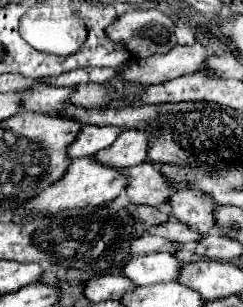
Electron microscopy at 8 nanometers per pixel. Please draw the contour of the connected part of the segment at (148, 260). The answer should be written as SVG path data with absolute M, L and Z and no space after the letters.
M152 253L144 257L134 257L126 263L124 275L136 285L154 285L176 281L182 269L182 261L172 253Z

